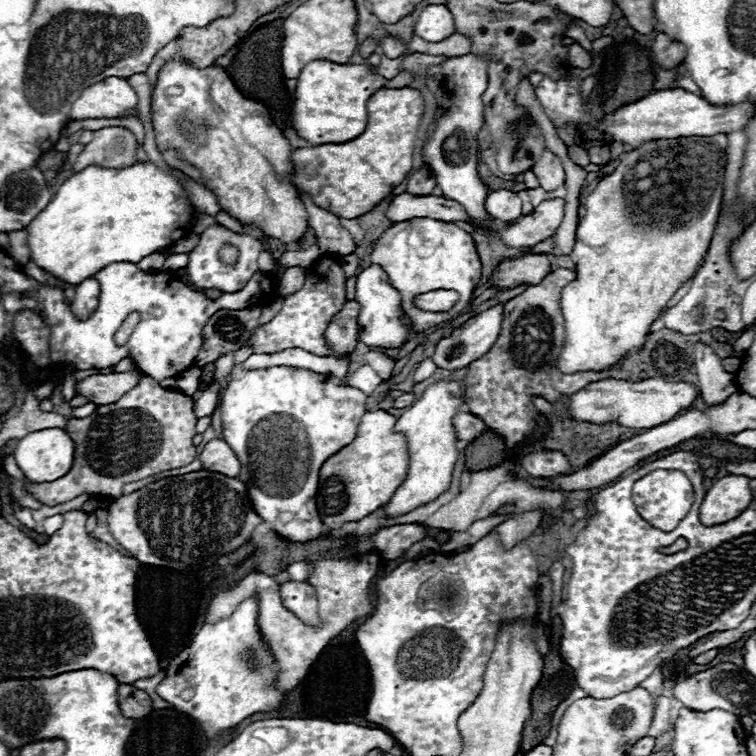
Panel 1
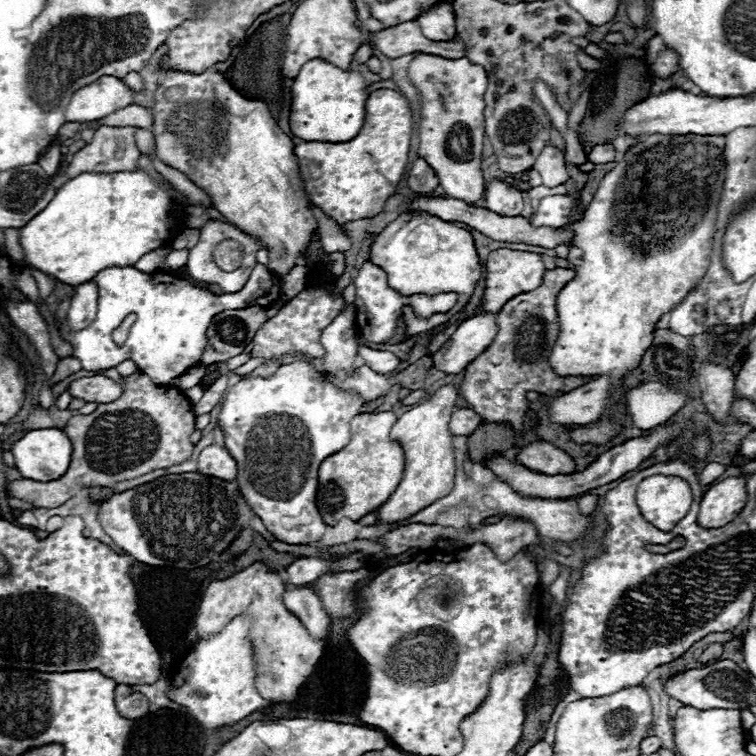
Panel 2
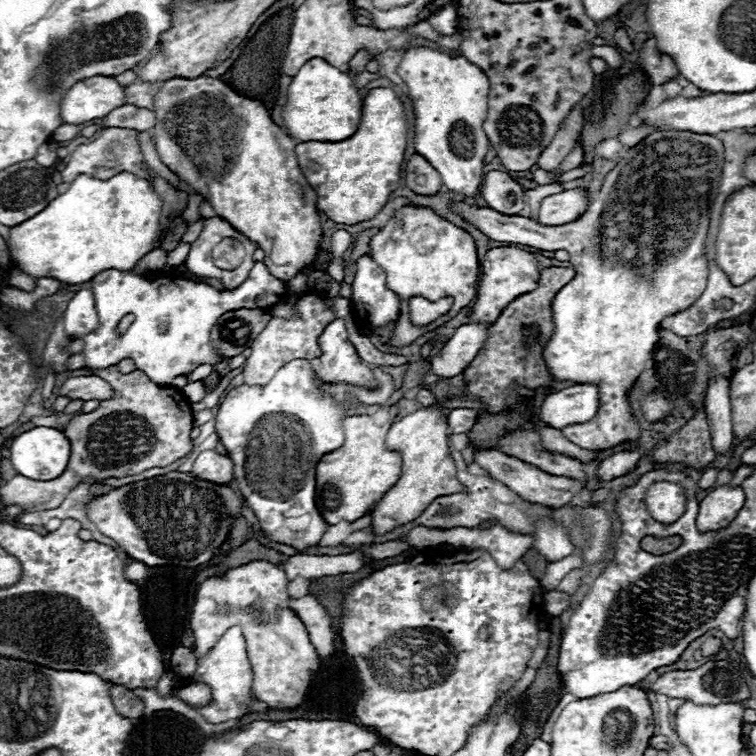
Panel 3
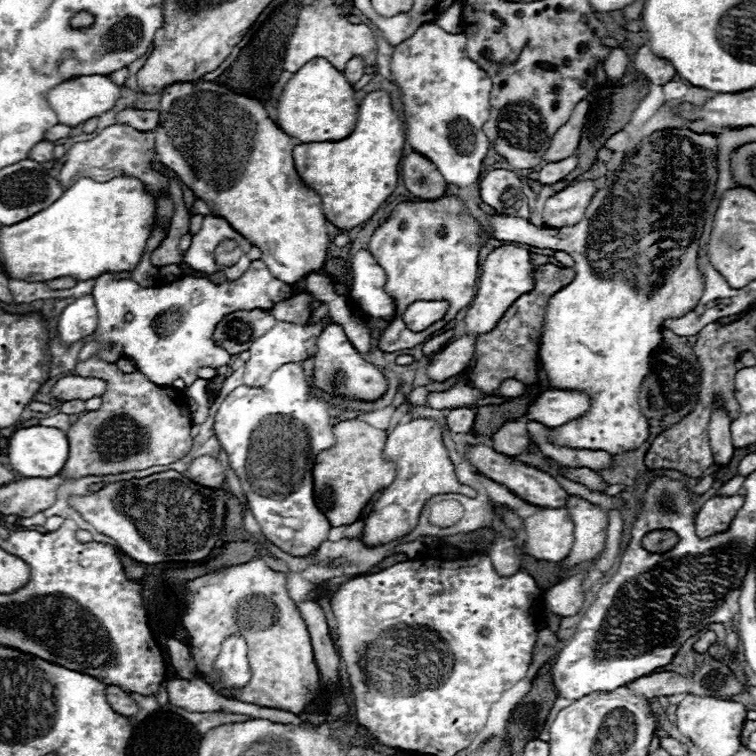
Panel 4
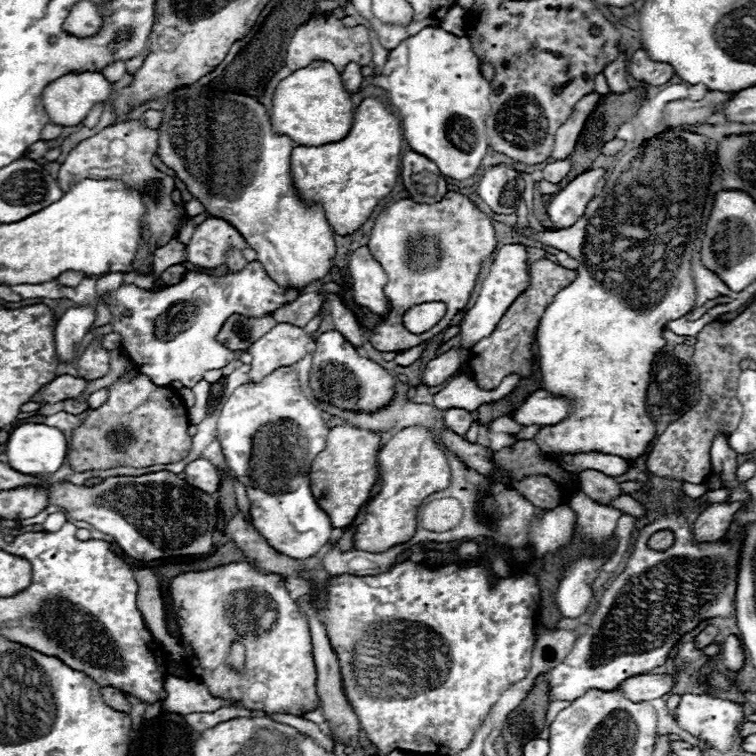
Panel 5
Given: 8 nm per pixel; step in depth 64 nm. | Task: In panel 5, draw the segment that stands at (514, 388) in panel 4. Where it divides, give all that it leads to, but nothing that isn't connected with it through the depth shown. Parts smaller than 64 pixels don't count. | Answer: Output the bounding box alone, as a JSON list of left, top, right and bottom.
[434,374,520,412]

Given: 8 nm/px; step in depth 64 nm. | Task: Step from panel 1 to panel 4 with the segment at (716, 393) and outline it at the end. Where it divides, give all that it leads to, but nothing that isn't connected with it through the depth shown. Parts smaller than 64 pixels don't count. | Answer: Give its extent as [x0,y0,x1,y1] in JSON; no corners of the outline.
[710,410,734,466]

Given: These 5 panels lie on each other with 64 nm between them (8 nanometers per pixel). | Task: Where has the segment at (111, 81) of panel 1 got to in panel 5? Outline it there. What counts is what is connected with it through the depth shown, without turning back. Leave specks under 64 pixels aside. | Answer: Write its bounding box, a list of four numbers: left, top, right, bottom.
[42,72,112,126]

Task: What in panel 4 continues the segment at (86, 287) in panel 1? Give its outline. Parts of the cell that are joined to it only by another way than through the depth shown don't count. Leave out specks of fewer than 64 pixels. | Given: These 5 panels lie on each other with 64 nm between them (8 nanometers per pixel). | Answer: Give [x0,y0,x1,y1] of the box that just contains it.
[58,296,98,346]

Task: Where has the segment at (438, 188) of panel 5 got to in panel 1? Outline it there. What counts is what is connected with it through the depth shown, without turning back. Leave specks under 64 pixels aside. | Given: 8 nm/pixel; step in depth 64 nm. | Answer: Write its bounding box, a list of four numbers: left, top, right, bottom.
[408,164,436,196]

